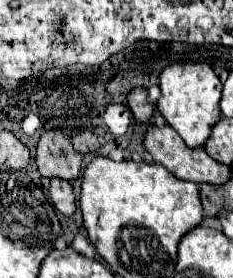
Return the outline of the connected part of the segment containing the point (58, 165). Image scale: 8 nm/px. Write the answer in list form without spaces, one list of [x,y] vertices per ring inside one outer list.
[[[60,131],[42,133],[36,147],[36,165],[42,177],[74,181],[80,177],[84,155],[72,147],[70,137]]]

